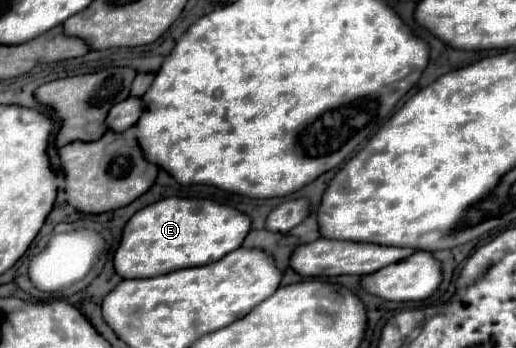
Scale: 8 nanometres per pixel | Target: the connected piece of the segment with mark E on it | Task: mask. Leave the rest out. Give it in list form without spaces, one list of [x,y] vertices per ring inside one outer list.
[[[163,198],[159,202],[153,202],[141,210],[137,210],[129,222],[123,228],[123,236],[119,242],[119,248],[113,254],[113,266],[115,272],[121,278],[153,278],[161,274],[169,274],[173,270],[189,268],[189,266],[205,266],[209,262],[217,262],[231,250],[237,250],[241,242],[245,240],[247,232],[251,228],[251,220],[237,212],[235,208],[217,204],[213,200],[201,200],[201,198]]]

